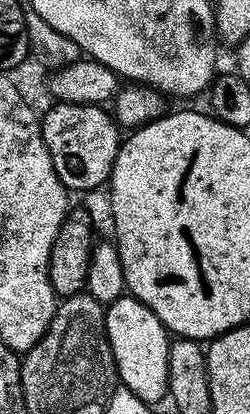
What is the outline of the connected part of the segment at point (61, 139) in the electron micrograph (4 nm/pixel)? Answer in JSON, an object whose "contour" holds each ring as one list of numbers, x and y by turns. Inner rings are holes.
{"contour":[[55,102,47,113,42,113,41,123,43,141,49,150,49,158,53,158,53,170,57,170,57,178,61,178,68,190,91,192,110,181,119,153,121,129,106,107]]}

